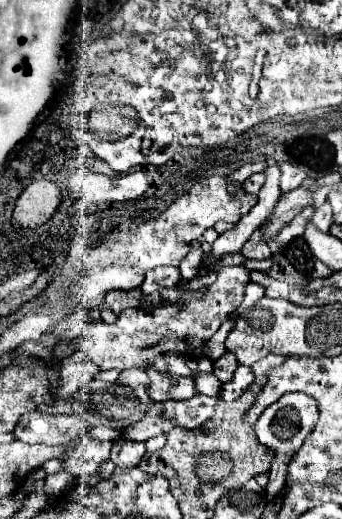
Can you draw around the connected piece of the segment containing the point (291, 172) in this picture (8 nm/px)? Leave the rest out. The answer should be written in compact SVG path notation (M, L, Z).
M282 163L280 169L282 169L282 177L280 177L280 191L282 191L282 193L288 193L288 191L296 189L296 187L302 185L304 179L306 179L304 171L302 171L300 167L292 165L292 163Z

